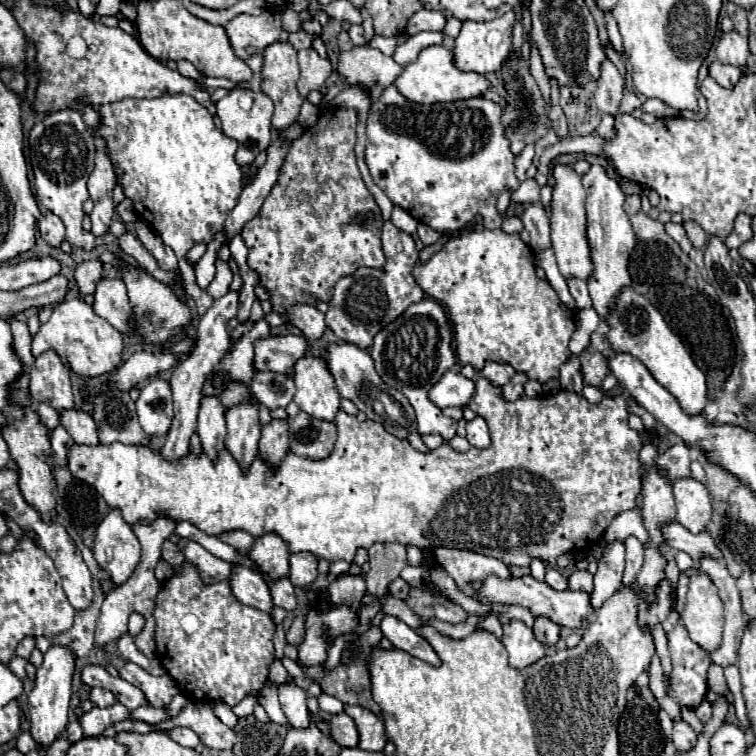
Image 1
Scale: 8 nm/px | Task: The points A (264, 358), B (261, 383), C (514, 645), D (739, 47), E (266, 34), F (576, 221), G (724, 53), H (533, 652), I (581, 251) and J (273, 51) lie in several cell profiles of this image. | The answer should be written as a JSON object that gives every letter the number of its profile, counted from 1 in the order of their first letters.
{"A":1,"B":2,"C":3,"D":4,"E":5,"F":6,"G":4,"H":3,"I":6,"J":7}

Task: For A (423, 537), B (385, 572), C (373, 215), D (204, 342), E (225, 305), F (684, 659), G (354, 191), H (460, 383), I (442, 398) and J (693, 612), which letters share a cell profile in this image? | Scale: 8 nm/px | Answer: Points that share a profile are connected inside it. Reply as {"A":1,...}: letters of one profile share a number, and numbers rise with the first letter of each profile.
{"A":1,"B":2,"C":3,"D":4,"E":4,"F":5,"G":3,"H":6,"I":6,"J":7}

